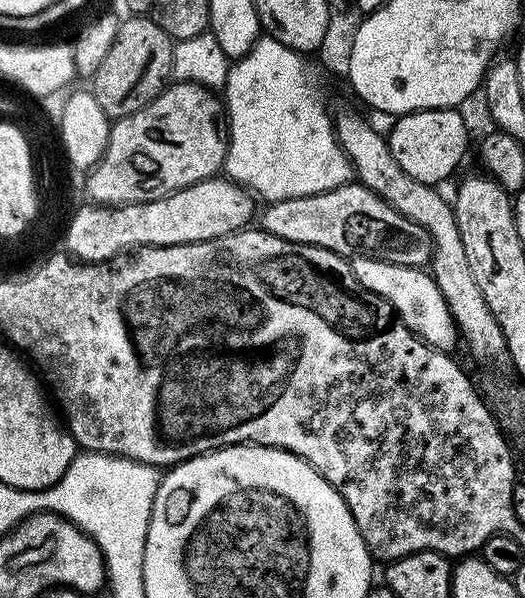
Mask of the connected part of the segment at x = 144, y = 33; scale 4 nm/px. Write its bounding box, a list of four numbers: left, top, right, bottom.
[93,17,174,121]

